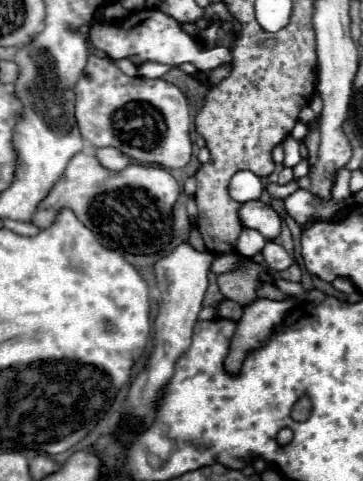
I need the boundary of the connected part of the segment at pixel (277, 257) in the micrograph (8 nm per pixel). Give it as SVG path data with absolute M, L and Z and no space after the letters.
M269 240L267 244L265 244L265 248L263 248L263 258L265 258L265 264L269 266L269 268L273 268L273 270L287 270L295 260L285 252L285 248L283 246L279 246L277 242L273 242L273 240Z

